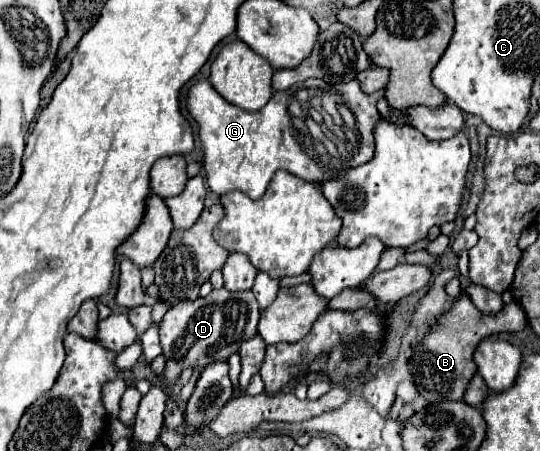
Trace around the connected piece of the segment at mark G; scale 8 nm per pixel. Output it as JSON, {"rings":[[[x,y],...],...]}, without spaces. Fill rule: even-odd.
{"rings":[[[208,81],[196,83],[188,93],[188,111],[200,127],[204,171],[208,187],[216,195],[242,191],[250,199],[260,199],[272,181],[274,173],[284,169],[310,183],[324,183],[326,179],[342,179],[350,167],[368,163],[374,157],[374,127],[382,119],[376,109],[384,91],[366,95],[360,83],[348,81],[338,85],[334,119],[318,123],[318,131],[298,129],[290,111],[290,91],[274,93],[272,99],[254,113],[242,111],[222,99]]]}

